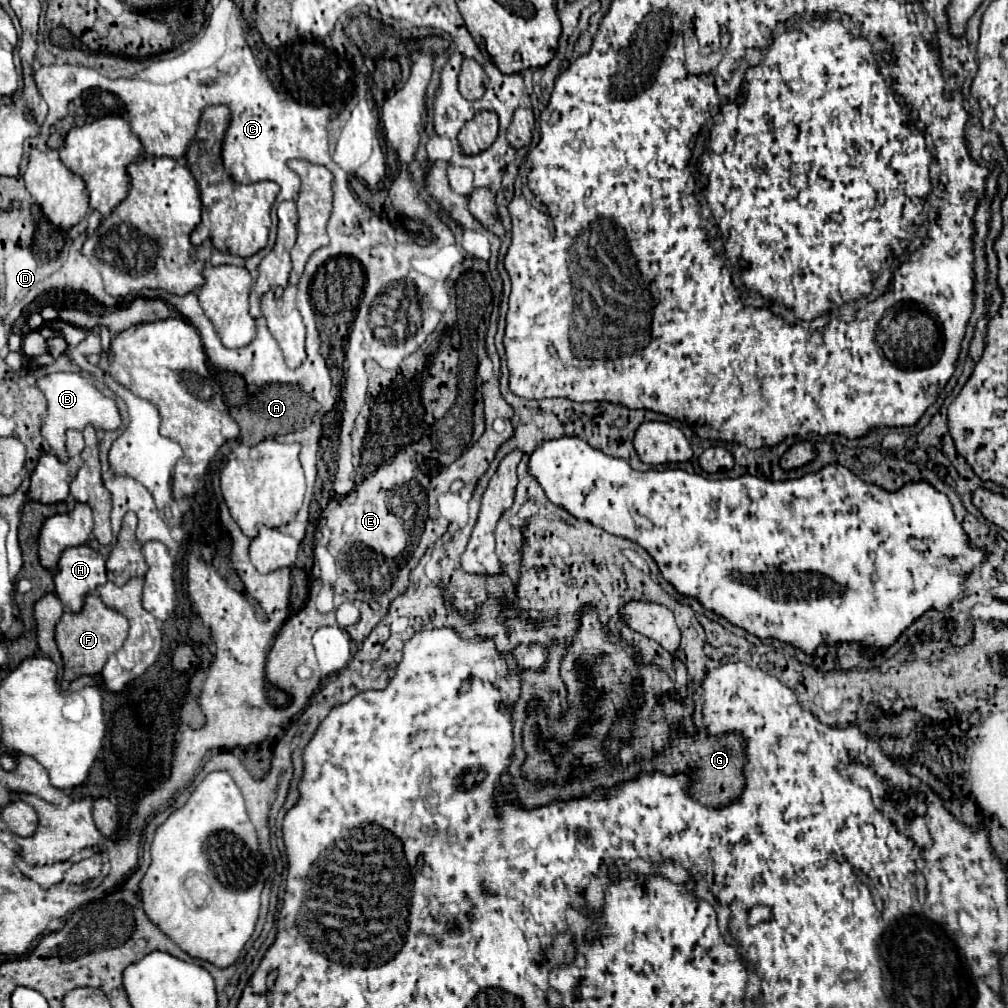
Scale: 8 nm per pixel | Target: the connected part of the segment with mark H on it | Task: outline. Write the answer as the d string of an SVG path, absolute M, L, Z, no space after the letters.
M65 548L59 558L59 570L53 578L55 594L71 612L79 612L85 596L107 582L105 572L105 558L93 548Z

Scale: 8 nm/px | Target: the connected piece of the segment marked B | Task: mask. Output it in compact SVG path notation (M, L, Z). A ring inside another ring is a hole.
M57 372L49 374L41 380L37 380L37 388L43 390L47 398L47 414L45 422L41 426L43 438L49 442L51 450L61 462L67 462L67 452L65 452L65 432L69 428L73 430L83 430L87 424L93 424L95 430L115 430L121 426L121 416L115 406L115 402L107 396L103 396L87 378L81 374L73 372Z

